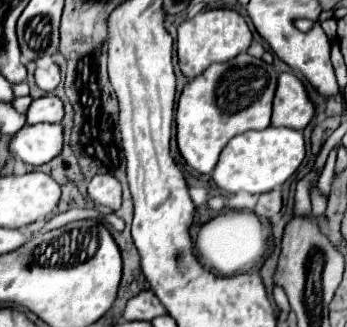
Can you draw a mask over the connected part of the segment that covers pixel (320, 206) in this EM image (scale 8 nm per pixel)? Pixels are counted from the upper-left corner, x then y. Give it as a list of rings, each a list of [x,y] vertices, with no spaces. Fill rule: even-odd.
[[[317,186],[311,190],[312,215],[319,217],[324,215],[327,207],[327,199],[321,195]]]

